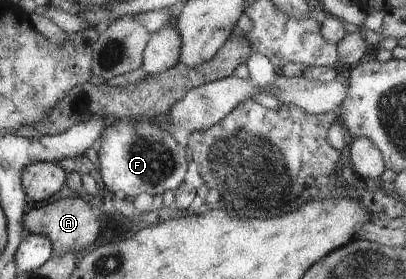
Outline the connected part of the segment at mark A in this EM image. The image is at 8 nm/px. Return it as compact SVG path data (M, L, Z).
M79 195L76 198L70 196L43 207L34 207L25 213L22 223L23 227L29 229L32 234L40 234L49 238L54 246L54 251L58 254L72 250L80 252L82 247L96 241L98 233L100 233L98 215L94 215L94 209L90 207L90 203L86 203L85 195Z

